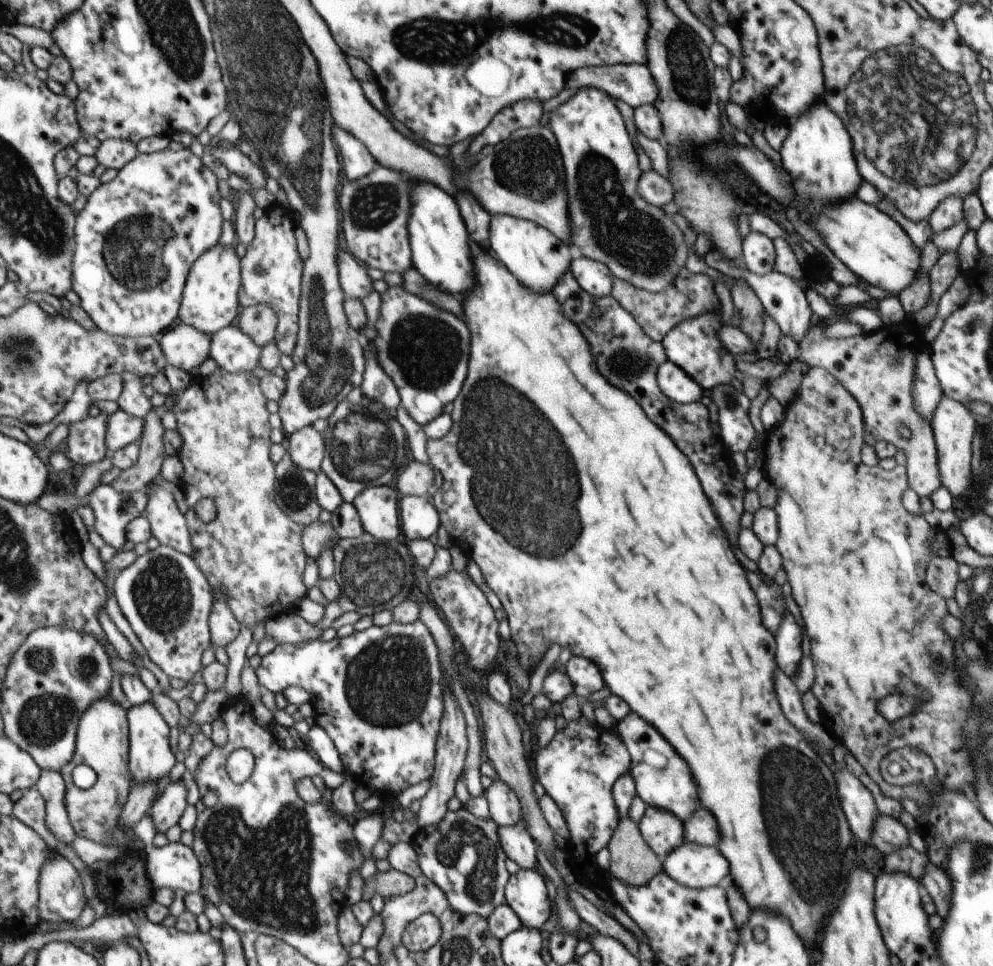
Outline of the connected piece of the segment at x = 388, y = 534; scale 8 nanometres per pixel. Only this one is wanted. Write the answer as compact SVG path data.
M370 486L356 496L363 530L378 540L391 541L400 534L400 504L397 490L391 486Z

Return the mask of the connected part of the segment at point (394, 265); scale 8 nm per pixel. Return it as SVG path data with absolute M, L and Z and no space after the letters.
M374 168L360 180L345 179L340 191L340 206L344 214L343 232L351 253L367 267L403 275L415 266L410 254L411 232L408 220L408 190L410 182L390 168Z

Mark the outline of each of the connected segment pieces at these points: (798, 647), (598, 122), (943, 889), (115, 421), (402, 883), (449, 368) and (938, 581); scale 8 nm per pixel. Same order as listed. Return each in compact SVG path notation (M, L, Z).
M790 612L782 614L780 628L776 632L776 640L780 640L780 668L782 672L792 678L803 659L802 628Z
M582 87L574 96L568 98L564 104L558 106L556 110L550 113L548 116L548 127L555 133L558 138L558 146L563 157L563 165L566 169L567 175L567 191L570 193L570 213L571 224L574 226L574 230L571 234L571 246L576 255L592 260L602 262L607 265L611 272L614 274L614 279L625 280L630 284L636 285L636 288L647 290L648 292L666 292L668 288L674 287L679 275L686 269L686 262L688 258L688 248L684 244L684 238L682 238L682 232L680 228L660 210L660 208L654 208L652 204L648 204L642 196L638 196L638 176L640 176L640 168L638 168L638 158L636 158L636 152L632 148L632 142L630 142L630 136L626 134L626 128L624 128L624 120L618 112L618 108L614 106L612 98L603 89Z
M928 861L921 883L924 884L928 894L932 896L937 908L937 914L945 921L948 908L950 908L948 904L950 904L950 898L952 898L952 886L950 886L947 874L941 868Z
M124 409L109 415L107 445L115 454L134 443L140 443L147 430L147 420L132 416Z
M390 868L385 872L377 871L374 878L365 881L362 887L364 891L372 888L373 892L382 896L382 898L392 898L392 896L398 896L408 894L412 892L416 886L416 879L412 876L408 876L396 868Z
M387 286L380 298L382 304L373 326L376 336L370 340L376 348L376 358L399 389L402 406L410 418L426 426L438 419L444 406L455 401L462 390L470 332L458 316L440 310L423 297L414 296L398 286Z
M948 553L945 556L936 556L927 566L927 584L946 600L954 597L956 585L960 582L958 565L957 560Z

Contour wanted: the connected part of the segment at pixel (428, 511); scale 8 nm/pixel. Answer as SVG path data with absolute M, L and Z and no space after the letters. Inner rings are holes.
M404 496L403 500L404 536L412 540L428 539L437 534L440 514L428 497Z

